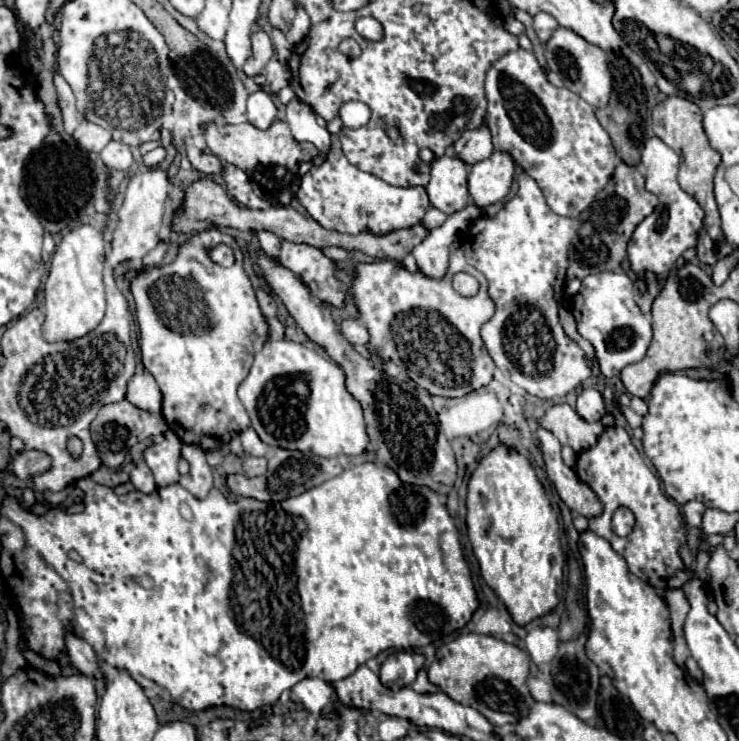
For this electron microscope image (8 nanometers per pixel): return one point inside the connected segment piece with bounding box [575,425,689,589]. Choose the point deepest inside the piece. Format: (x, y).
(613, 468)

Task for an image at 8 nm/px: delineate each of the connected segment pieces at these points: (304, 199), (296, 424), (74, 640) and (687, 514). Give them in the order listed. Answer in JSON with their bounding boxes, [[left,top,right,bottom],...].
[[297,135,430,235],[239,339,369,457],[65,629,103,677],[683,501,705,527]]

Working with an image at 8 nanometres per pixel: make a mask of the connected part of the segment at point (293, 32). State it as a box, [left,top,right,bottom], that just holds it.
[287,7,309,45]

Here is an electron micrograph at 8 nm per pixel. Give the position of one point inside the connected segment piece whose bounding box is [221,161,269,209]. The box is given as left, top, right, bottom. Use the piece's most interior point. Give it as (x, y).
(237, 182)

